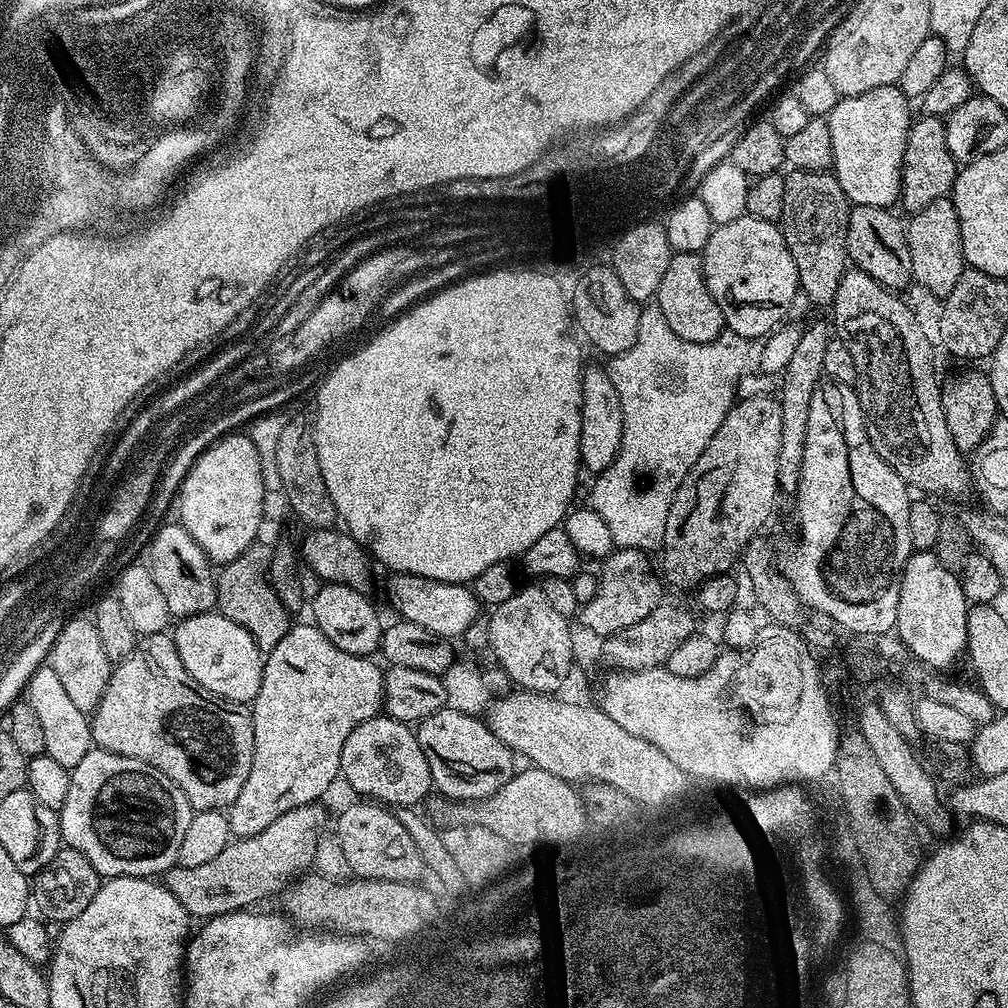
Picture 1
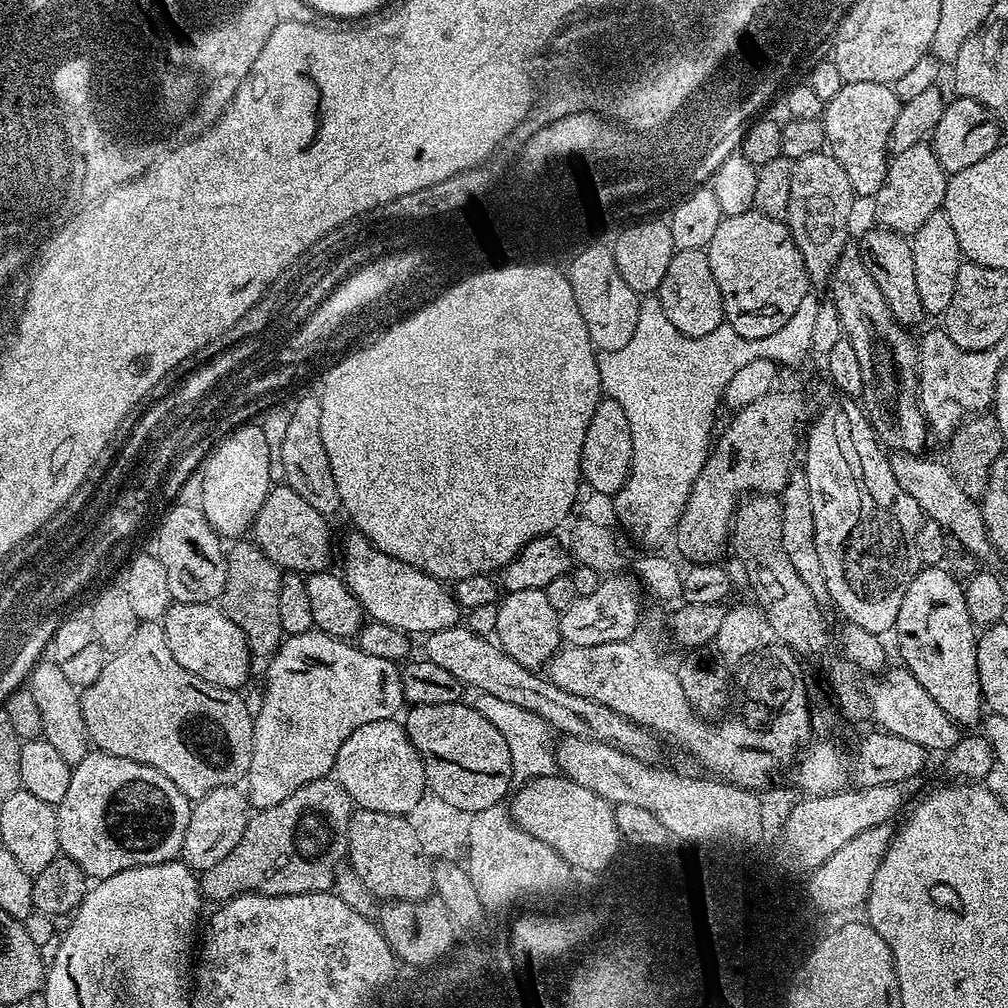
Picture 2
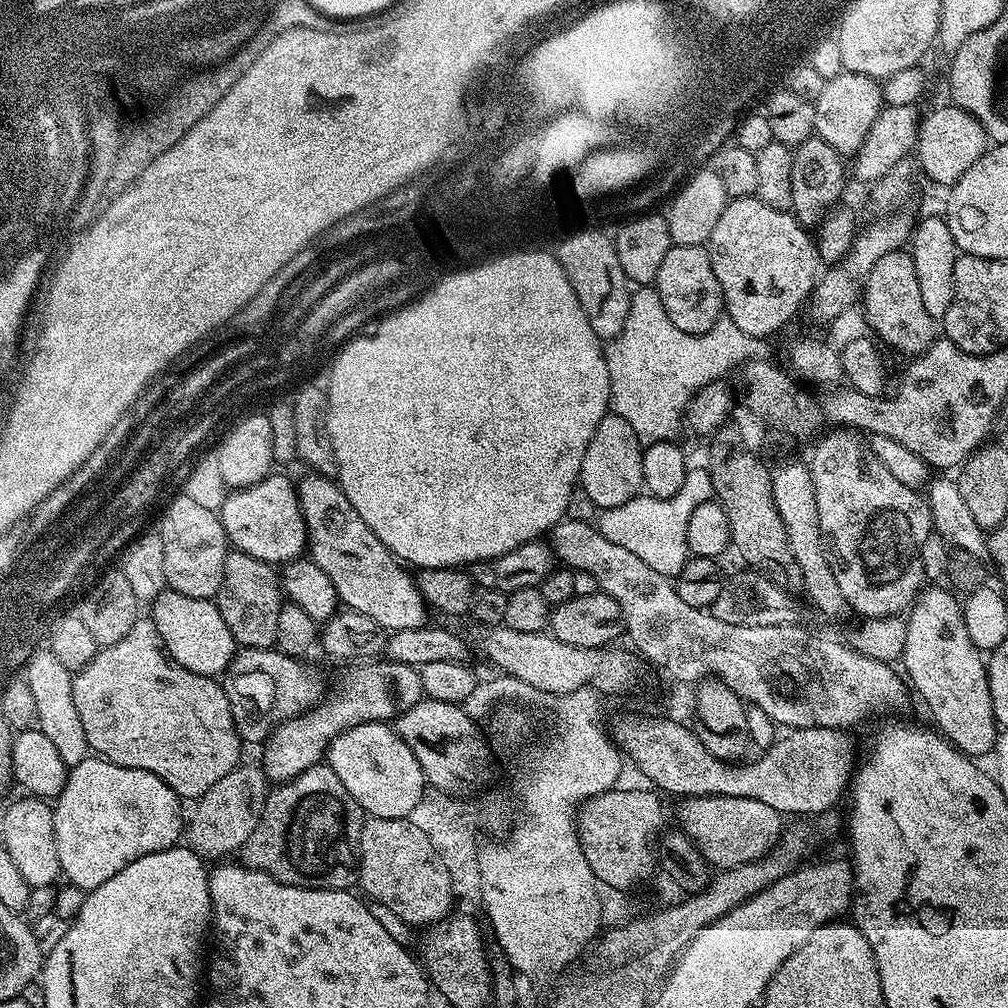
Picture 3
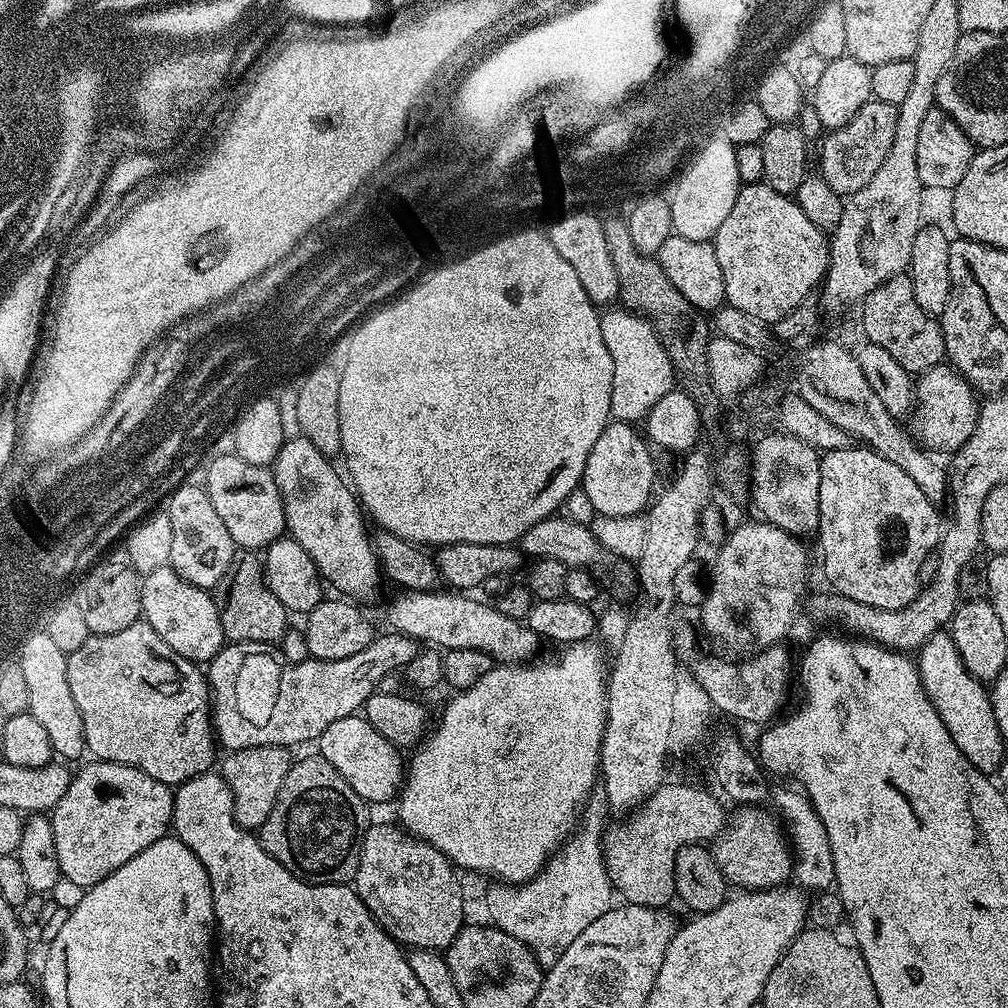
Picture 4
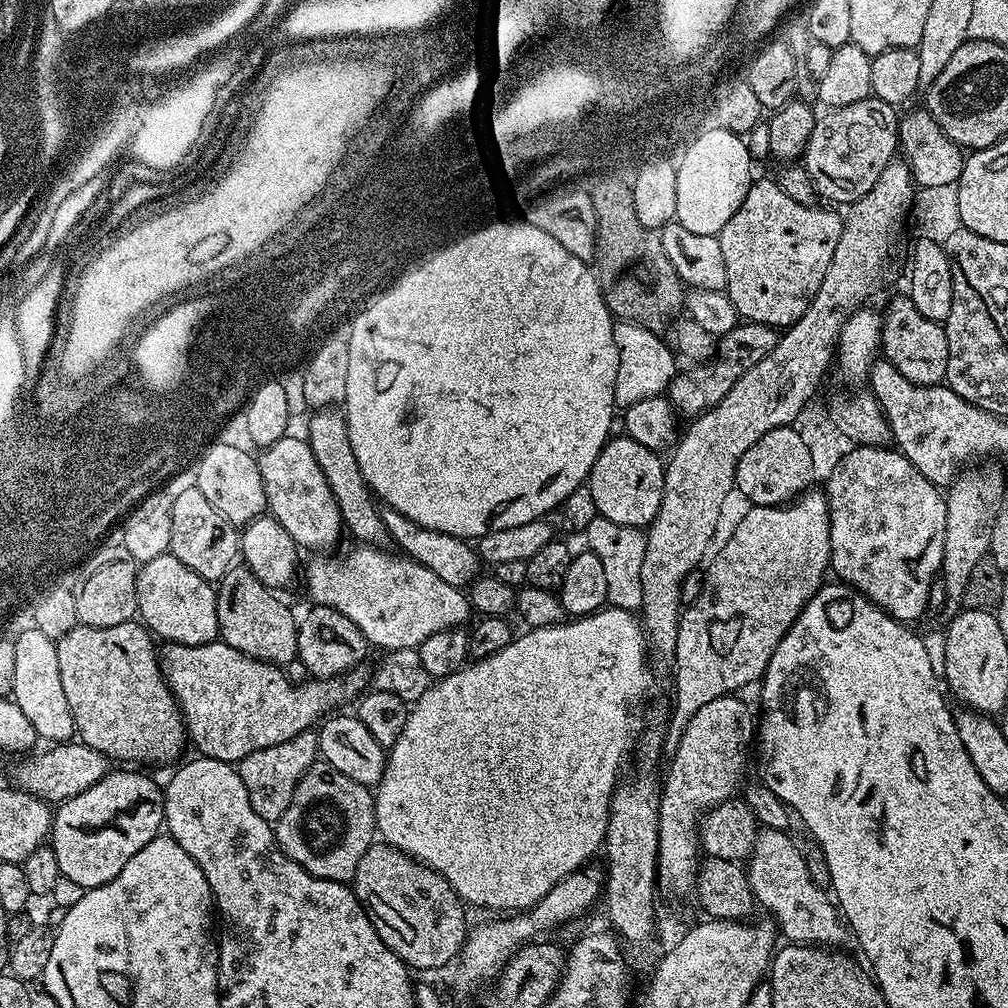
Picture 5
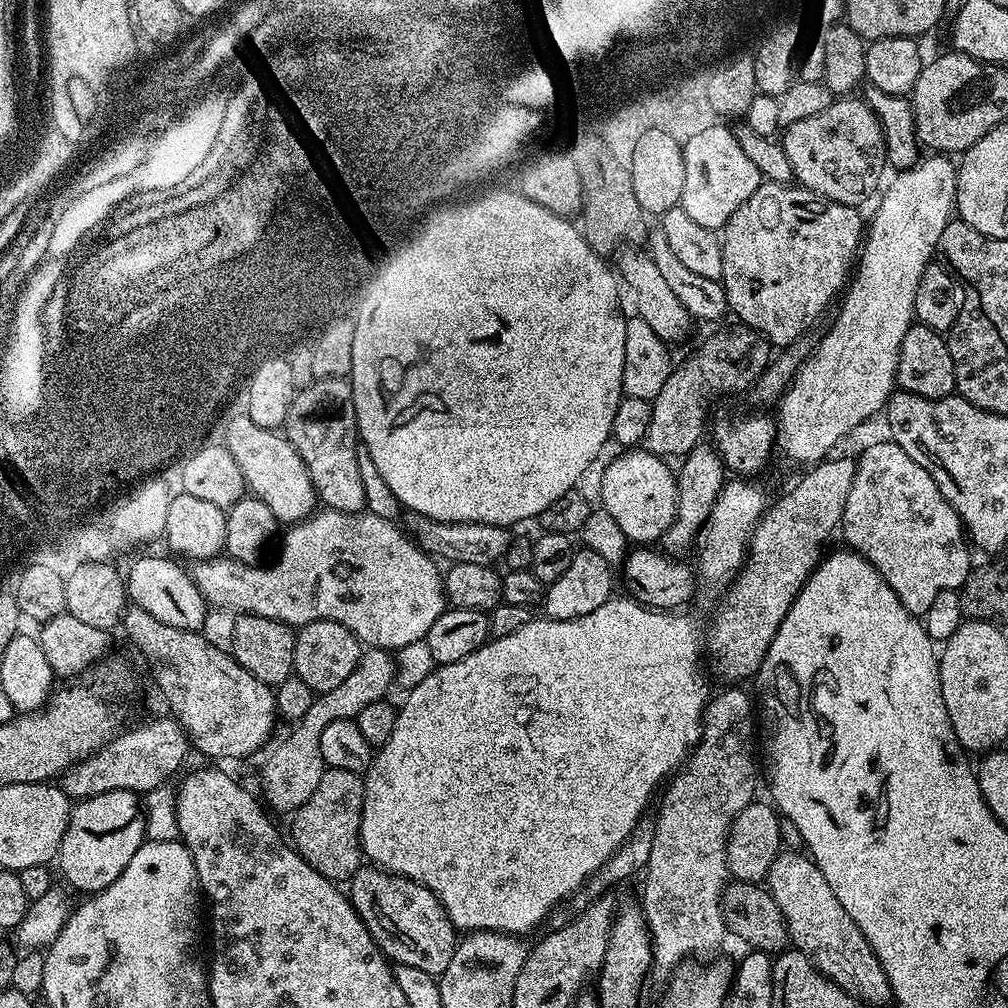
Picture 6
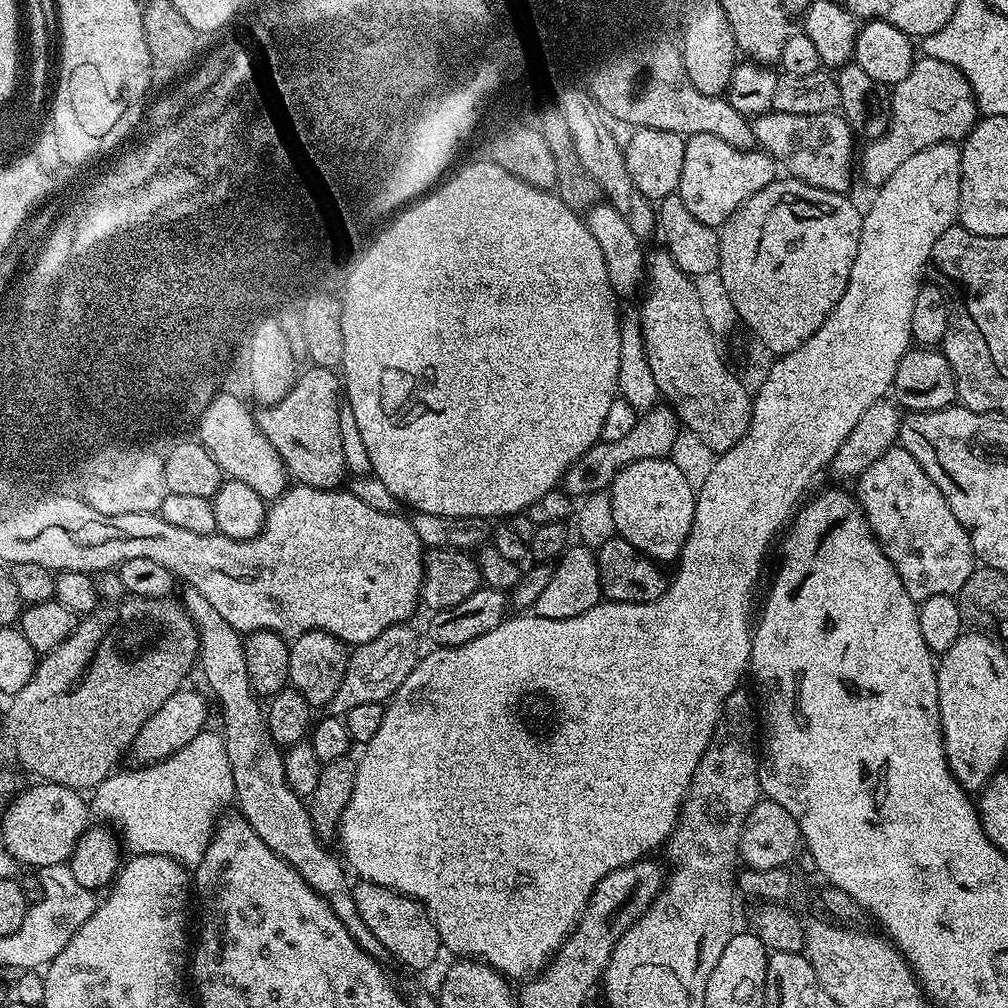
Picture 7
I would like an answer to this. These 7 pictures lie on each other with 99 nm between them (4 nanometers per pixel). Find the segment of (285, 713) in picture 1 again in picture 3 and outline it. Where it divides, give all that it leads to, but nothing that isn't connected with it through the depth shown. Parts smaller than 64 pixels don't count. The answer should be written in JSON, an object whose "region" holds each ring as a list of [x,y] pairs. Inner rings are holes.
{"region":[[[364,662],[361,668],[356,668],[340,684],[340,689],[332,697],[321,699],[315,707],[309,708],[307,712],[296,716],[292,720],[285,720],[268,737],[264,748],[264,762],[262,769],[267,779],[272,782],[287,782],[293,780],[298,774],[302,774],[306,769],[314,767],[325,759],[328,747],[332,745],[332,740],[338,734],[350,730],[359,724],[379,724],[381,722],[395,721],[396,717],[410,706],[414,706],[420,700],[425,699],[422,678],[419,667],[411,664],[394,664],[383,662],[384,664],[372,664],[376,662]]]}

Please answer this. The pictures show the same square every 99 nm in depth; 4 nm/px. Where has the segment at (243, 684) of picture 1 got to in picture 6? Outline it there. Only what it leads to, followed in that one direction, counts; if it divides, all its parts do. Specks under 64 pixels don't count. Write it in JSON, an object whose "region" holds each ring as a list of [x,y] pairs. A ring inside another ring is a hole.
{"region":[[[140,556],[126,568],[126,596],[135,607],[146,610],[158,618],[158,622],[166,622],[166,626],[174,626],[178,630],[200,632],[204,619],[210,613],[209,605],[192,581],[191,571],[183,568],[175,559],[167,560],[164,556]]]}

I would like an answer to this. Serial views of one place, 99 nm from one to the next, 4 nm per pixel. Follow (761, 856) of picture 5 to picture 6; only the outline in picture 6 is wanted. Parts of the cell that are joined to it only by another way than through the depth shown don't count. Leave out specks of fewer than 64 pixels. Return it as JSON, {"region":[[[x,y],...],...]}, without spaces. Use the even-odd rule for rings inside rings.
{"region":[[[781,850],[774,858],[766,877],[766,887],[774,902],[778,904],[778,910],[782,910],[782,918],[788,924],[788,939],[795,951],[804,953],[822,975],[833,980],[842,990],[846,990],[851,996],[863,1000],[865,1005],[889,1003],[892,1000],[892,990],[870,942],[858,930],[854,918],[842,910],[842,902],[830,890],[830,882],[822,878],[822,870],[812,861],[811,856],[800,850]]]}

